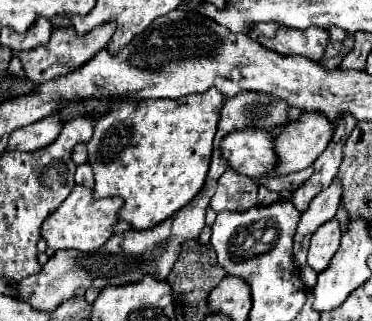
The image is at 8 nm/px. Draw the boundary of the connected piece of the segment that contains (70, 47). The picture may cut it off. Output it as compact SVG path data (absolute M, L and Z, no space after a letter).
M107 22L105 26L101 24L99 28L93 28L91 32L79 36L75 32L75 28L55 28L53 34L51 34L51 40L47 46L39 46L39 48L33 48L29 52L19 52L19 60L23 64L23 70L27 74L29 80L37 82L37 84L43 84L47 80L55 80L59 76L65 76L69 74L71 70L77 70L81 68L85 62L89 62L101 48L107 46L107 42L111 40L115 32L115 22Z

